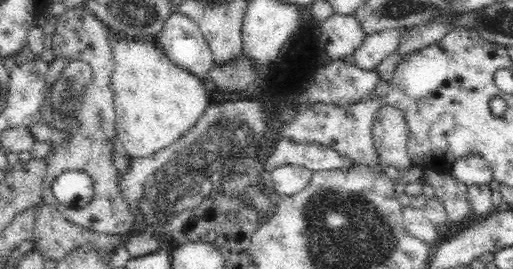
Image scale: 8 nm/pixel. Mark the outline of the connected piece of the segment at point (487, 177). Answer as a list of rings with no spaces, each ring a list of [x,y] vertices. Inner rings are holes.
[[[468,154],[454,160],[448,170],[458,181],[466,185],[488,185],[493,180],[488,161],[478,154]]]

